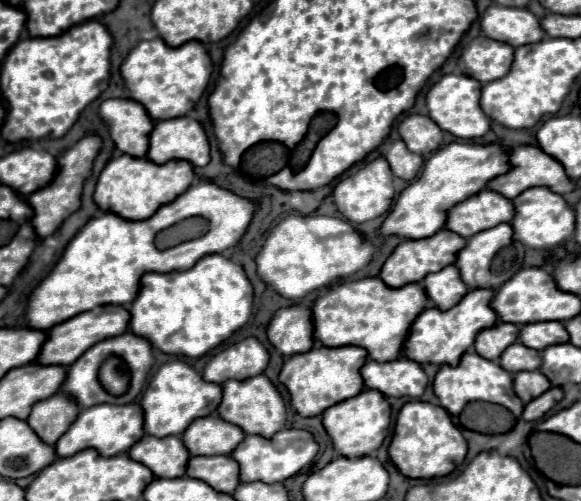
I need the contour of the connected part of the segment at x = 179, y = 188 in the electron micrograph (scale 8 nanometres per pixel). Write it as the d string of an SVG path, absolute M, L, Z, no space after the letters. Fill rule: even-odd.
M126 154L112 158L98 176L94 202L100 210L118 214L124 220L148 220L160 206L170 204L184 194L194 180L192 164L186 160L170 160L168 164L152 164L148 158L128 158Z

